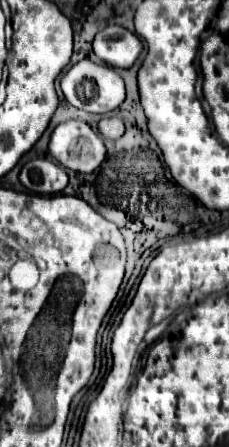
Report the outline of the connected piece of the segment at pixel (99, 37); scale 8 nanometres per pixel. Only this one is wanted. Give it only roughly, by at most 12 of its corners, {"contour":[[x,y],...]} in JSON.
{"contour":[[122,26],[96,34],[92,50],[110,66],[130,68],[142,42]]}

